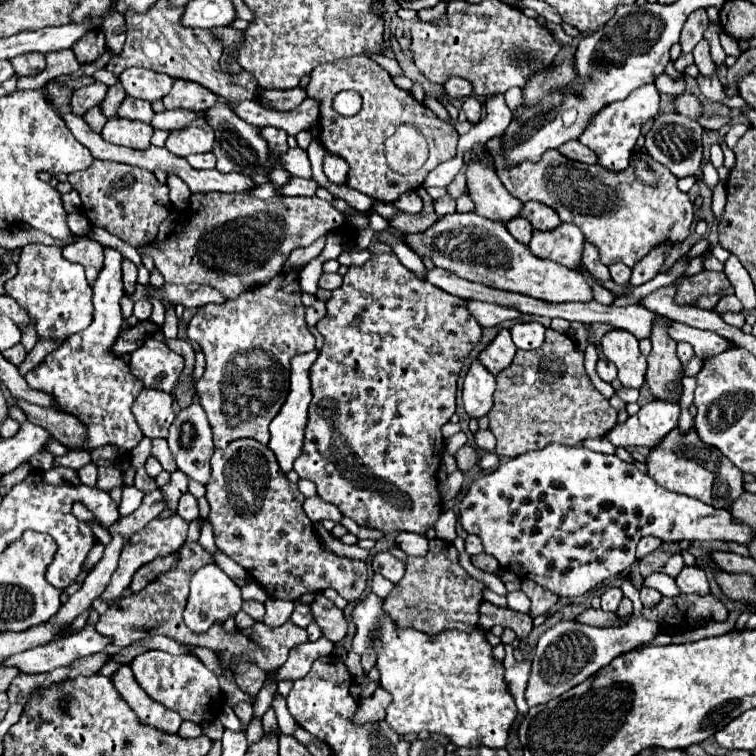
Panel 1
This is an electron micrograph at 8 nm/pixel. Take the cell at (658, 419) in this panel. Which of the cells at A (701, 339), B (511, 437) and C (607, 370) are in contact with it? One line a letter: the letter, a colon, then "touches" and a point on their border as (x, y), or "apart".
A: apart
B: touches (610, 430)
C: apart

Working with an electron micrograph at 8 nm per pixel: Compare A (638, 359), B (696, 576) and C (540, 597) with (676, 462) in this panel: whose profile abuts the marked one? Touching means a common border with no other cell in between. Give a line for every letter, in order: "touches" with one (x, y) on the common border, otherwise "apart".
A: apart
B: apart
C: apart

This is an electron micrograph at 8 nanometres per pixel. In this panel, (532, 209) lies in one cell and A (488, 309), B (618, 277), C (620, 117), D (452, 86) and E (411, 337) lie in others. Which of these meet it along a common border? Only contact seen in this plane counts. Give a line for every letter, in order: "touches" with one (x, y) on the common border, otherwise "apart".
A: apart
B: apart
C: apart
D: apart
E: apart

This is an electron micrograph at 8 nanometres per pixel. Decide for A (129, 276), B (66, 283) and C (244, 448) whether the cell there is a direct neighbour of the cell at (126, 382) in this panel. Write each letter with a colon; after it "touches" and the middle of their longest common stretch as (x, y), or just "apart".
A: touches (121, 276)
B: touches (91, 317)
C: apart

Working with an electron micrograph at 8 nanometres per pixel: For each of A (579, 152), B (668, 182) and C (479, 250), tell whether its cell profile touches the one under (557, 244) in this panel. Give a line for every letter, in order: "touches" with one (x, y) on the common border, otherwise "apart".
A: apart
B: touches (578, 227)
C: touches (551, 259)

